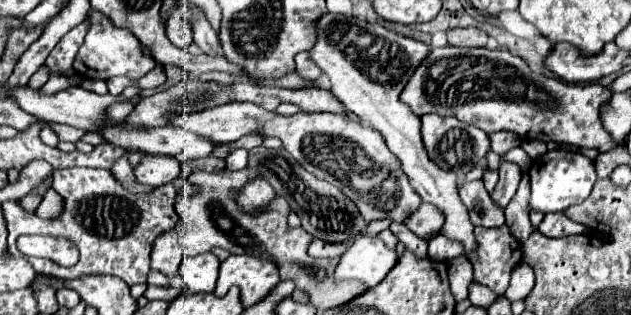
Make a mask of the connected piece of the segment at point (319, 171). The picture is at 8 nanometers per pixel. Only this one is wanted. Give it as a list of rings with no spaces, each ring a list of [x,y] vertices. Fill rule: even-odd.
[[[228,103],[202,113],[176,115],[172,117],[172,123],[218,143],[230,143],[244,135],[278,137],[284,143],[284,149],[288,149],[288,153],[308,173],[336,185],[346,197],[350,197],[366,221],[392,219],[396,223],[404,223],[406,217],[420,207],[422,199],[412,189],[398,157],[394,157],[386,147],[382,133],[350,117],[352,115],[346,113],[304,111],[298,111],[296,115],[280,115],[254,103]]]

